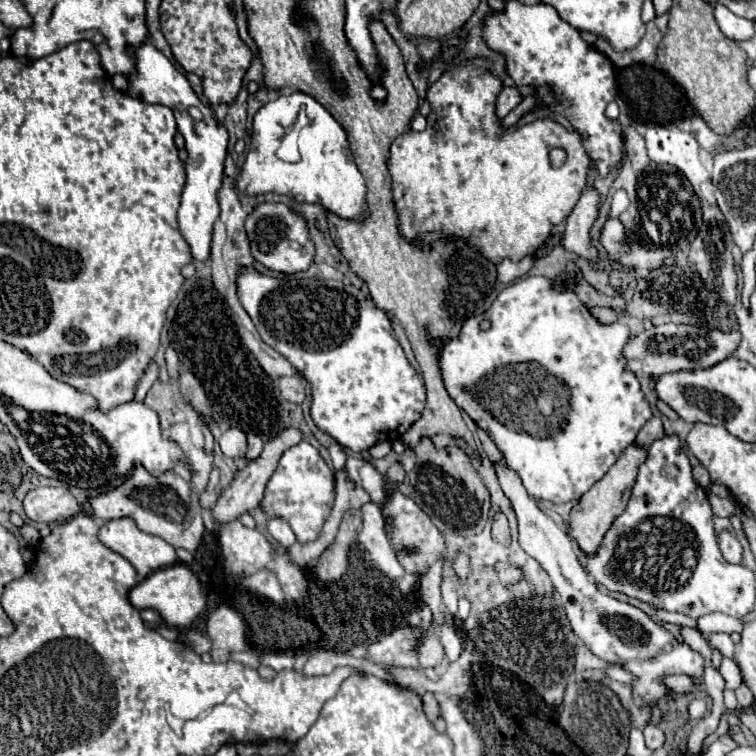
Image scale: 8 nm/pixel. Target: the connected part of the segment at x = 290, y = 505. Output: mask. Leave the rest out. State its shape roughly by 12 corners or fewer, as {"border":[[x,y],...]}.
{"border":[[319,450],[283,452],[261,502],[315,542],[335,502]]}

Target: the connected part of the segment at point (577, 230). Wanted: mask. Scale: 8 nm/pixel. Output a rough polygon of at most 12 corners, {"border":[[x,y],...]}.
{"border":[[587,184],[567,218],[569,252],[601,270],[589,230],[597,220],[599,192]]}

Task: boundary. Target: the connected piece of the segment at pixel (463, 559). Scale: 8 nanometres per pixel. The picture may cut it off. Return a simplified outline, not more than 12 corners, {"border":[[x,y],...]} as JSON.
{"border":[[467,554],[453,560],[453,568],[463,580],[471,574]]}

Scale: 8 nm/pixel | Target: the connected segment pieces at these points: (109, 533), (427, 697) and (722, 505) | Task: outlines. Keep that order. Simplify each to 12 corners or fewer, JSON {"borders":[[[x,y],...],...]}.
{"borders":[[[127,518],[107,522],[99,538],[131,560],[139,578],[177,562],[171,544]],[[433,693],[422,697],[423,710],[430,722],[440,716]],[[709,494],[713,514],[731,517],[735,502],[731,498],[719,498]]]}

